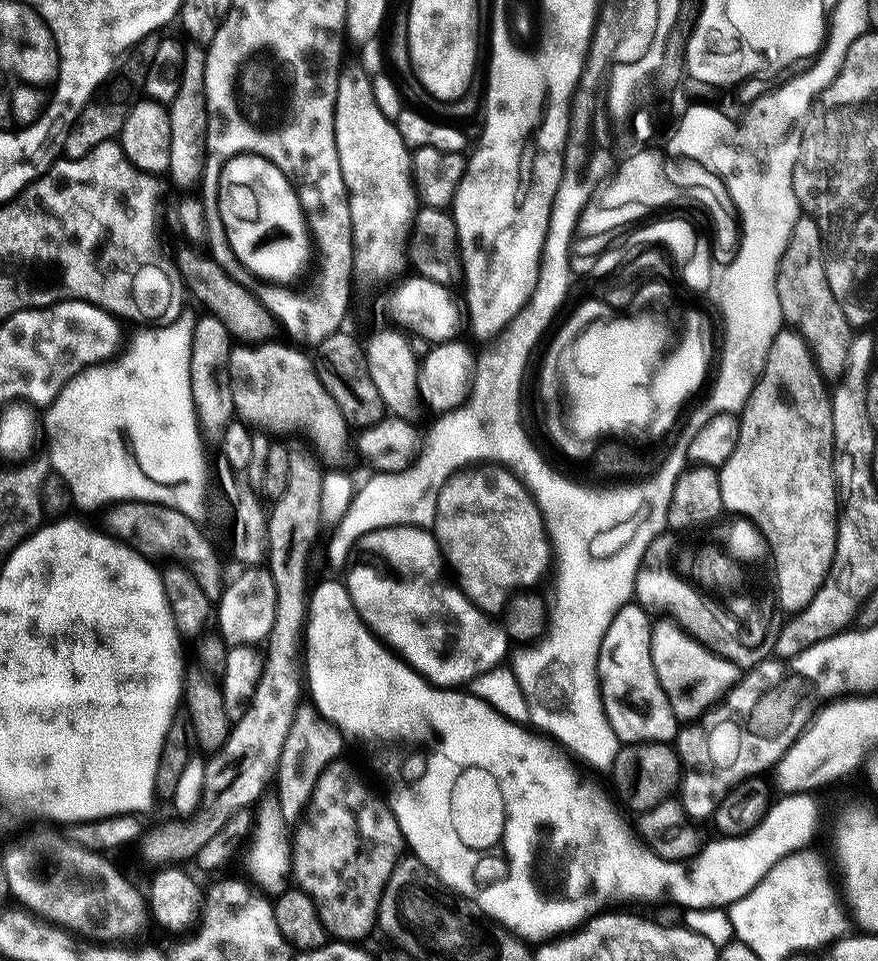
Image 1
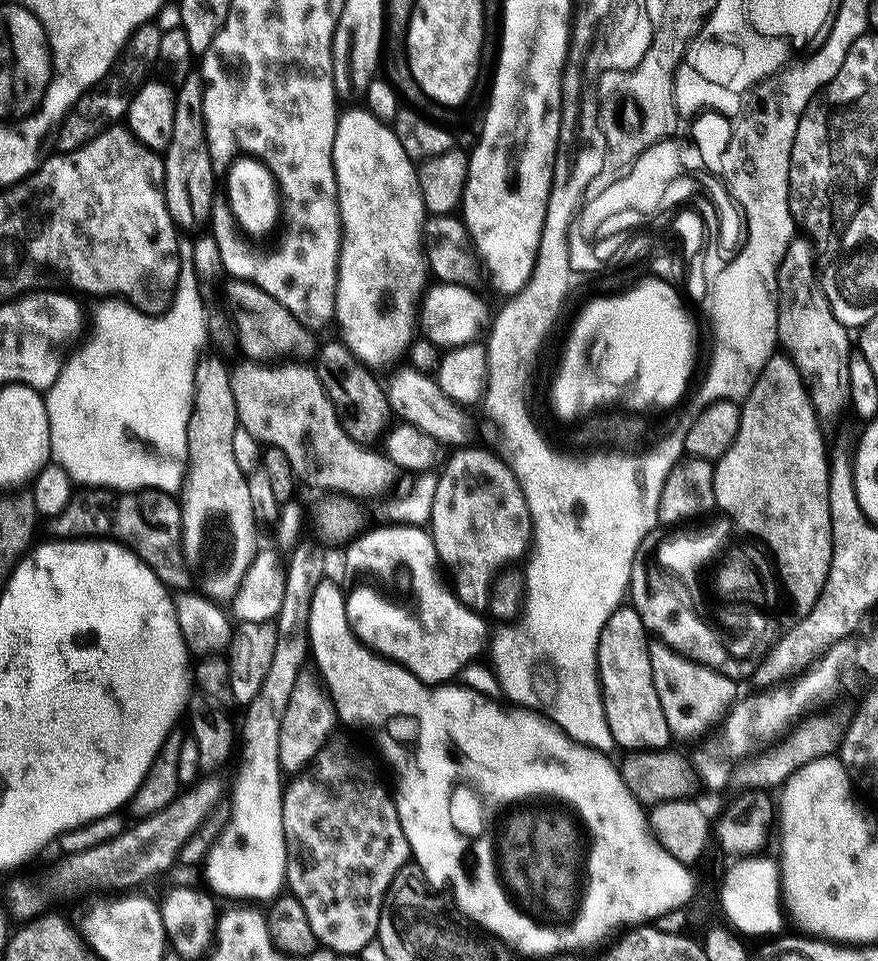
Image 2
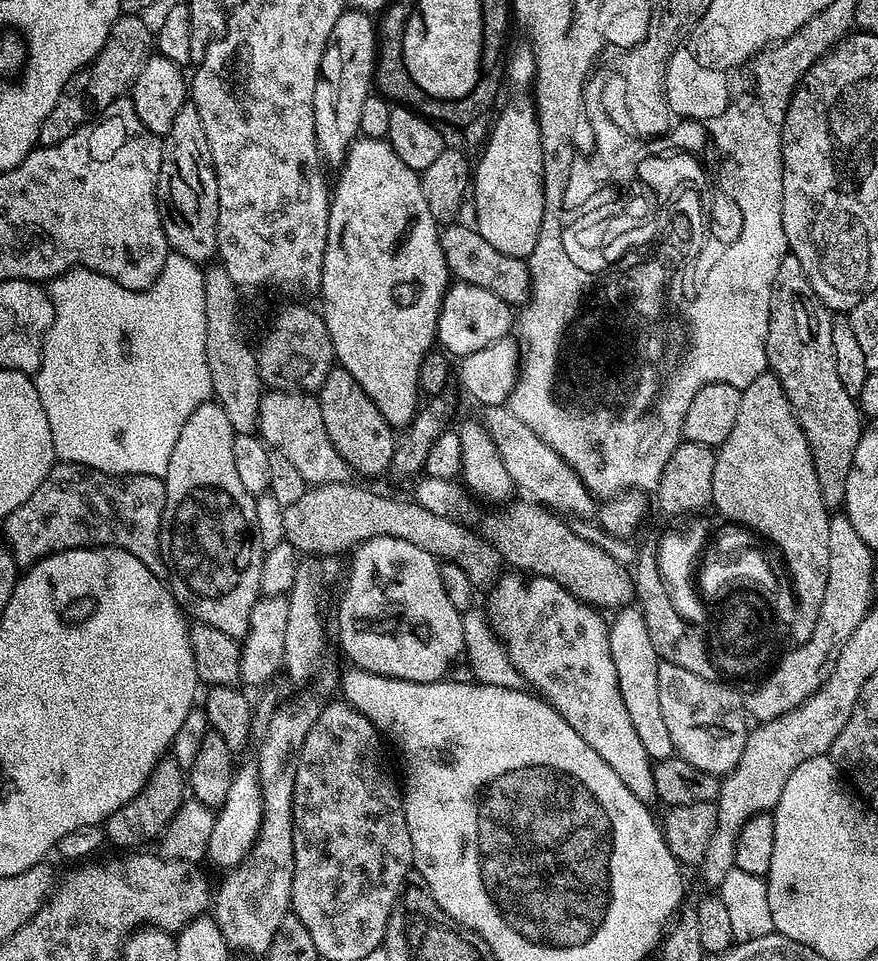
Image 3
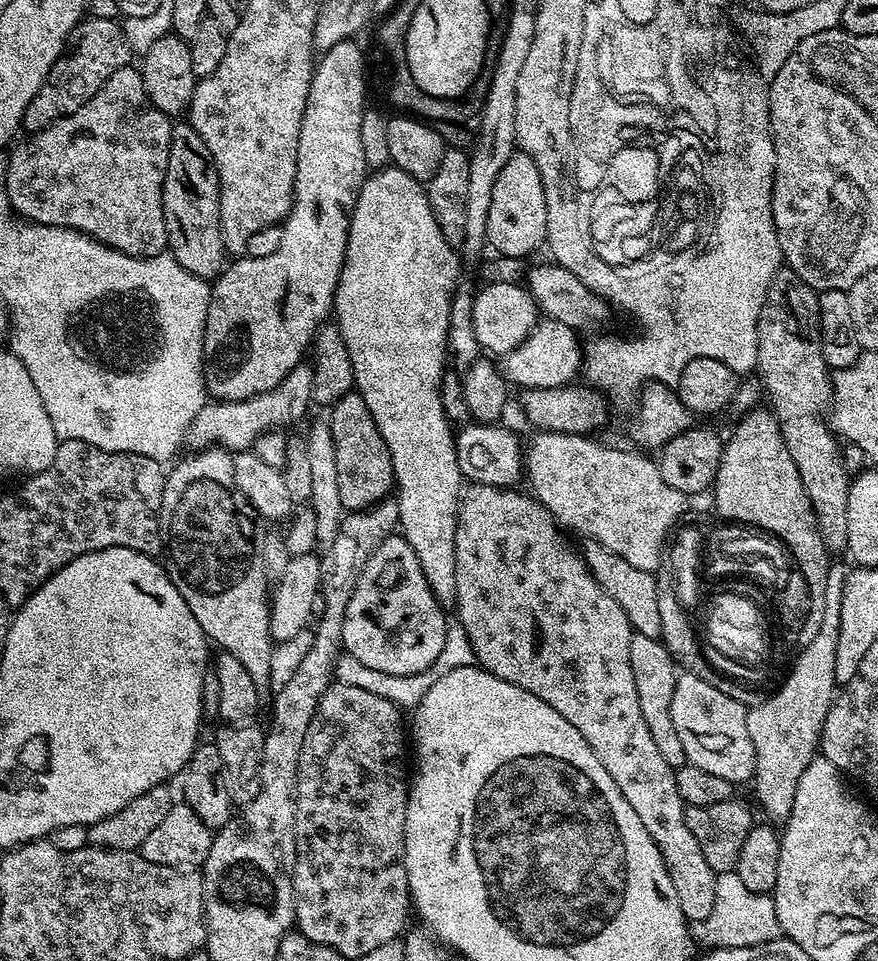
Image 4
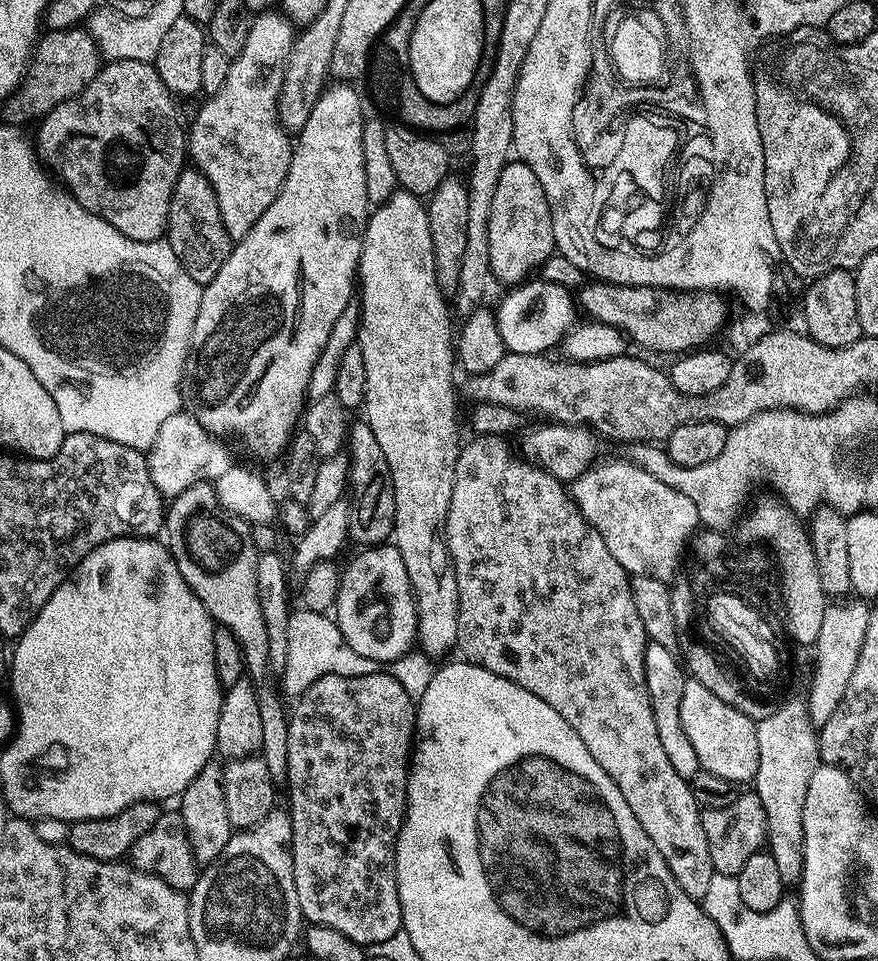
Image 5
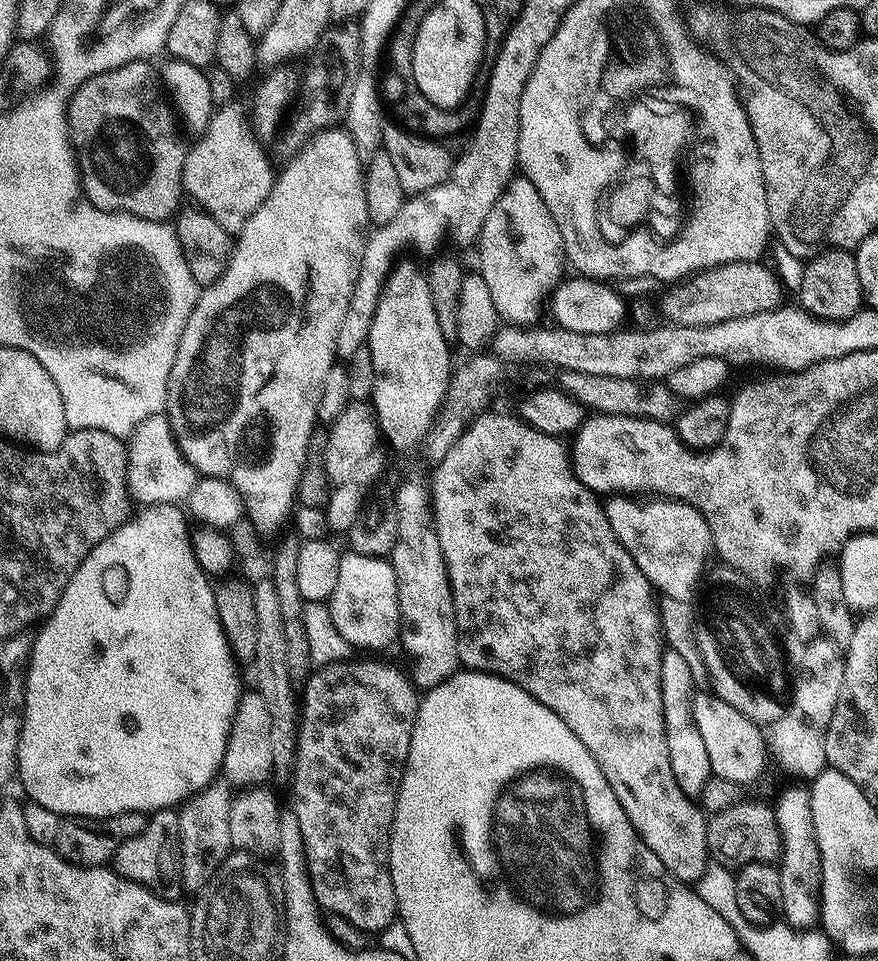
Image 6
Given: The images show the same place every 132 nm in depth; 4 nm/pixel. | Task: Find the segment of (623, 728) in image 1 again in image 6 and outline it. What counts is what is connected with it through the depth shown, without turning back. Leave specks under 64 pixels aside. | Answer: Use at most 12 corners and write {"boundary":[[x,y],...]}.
{"boundary":[[662,658],[662,714],[670,770],[698,798],[713,775],[694,726],[689,664]]}

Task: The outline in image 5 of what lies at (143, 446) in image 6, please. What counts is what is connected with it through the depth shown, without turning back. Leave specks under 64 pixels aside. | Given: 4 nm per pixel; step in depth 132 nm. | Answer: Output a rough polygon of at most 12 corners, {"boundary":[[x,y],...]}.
{"boundary":[[187,410],[147,453],[161,496],[214,482],[232,452]]}

